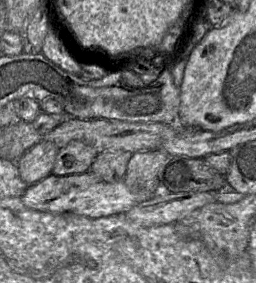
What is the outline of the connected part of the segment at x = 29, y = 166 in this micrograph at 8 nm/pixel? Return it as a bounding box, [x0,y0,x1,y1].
[16,141,59,185]

